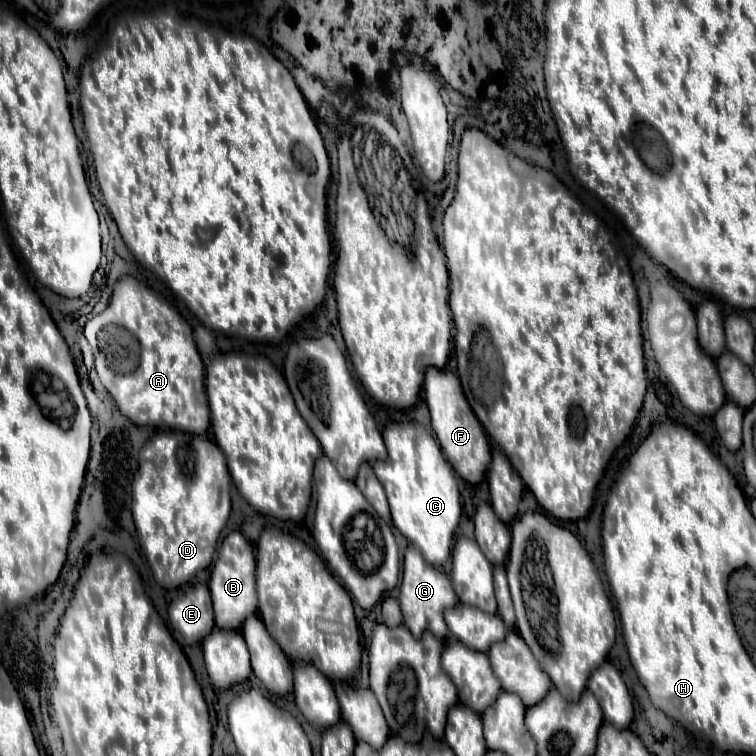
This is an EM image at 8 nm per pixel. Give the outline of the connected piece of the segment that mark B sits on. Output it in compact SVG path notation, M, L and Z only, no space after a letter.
M232 531L220 545L218 559L214 563L208 589L214 605L216 627L220 629L240 629L242 623L258 611L256 607L256 561L250 543L240 531Z

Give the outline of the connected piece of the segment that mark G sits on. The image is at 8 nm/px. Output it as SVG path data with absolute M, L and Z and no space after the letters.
M408 547L404 553L404 571L402 571L402 585L400 585L398 601L400 601L400 609L404 617L404 627L408 627L408 631L416 639L420 639L424 631L432 631L442 641L448 639L450 633L444 623L444 611L448 607L456 607L458 603L456 593L446 573L428 565L416 547Z

